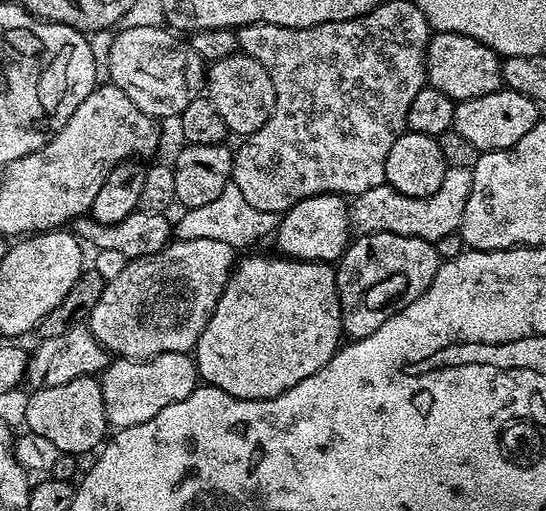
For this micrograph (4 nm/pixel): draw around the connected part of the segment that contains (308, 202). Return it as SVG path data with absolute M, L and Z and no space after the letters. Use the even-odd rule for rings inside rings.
M323 192L310 198L302 198L279 217L274 241L281 253L292 258L336 262L344 255L350 243L350 204L343 195Z

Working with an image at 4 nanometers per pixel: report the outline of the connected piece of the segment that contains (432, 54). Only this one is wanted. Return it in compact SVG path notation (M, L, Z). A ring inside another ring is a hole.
M433 31L429 35L424 71L427 83L444 92L455 102L499 92L505 87L500 53L478 42L478 38L470 38L457 32Z

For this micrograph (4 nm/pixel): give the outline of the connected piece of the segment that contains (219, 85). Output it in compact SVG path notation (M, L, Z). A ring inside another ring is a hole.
M243 54L226 56L207 69L206 92L222 114L229 133L236 135L237 132L240 138L253 136L268 121L276 105L274 82L270 74L253 56Z

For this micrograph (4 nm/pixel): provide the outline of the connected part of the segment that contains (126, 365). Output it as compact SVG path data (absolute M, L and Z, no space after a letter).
M162 352L147 358L116 358L99 377L108 423L113 429L146 422L166 406L185 400L198 387L196 361L186 352Z

